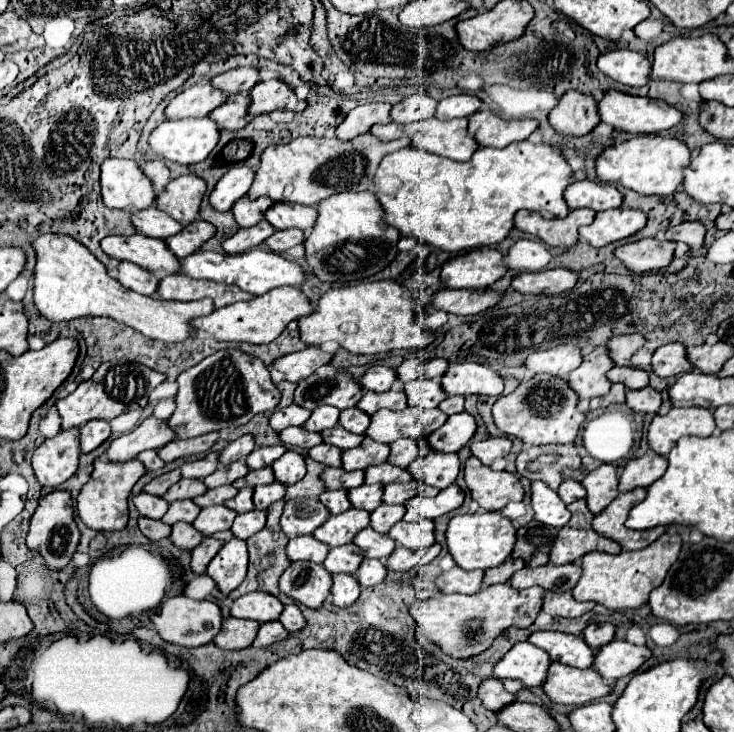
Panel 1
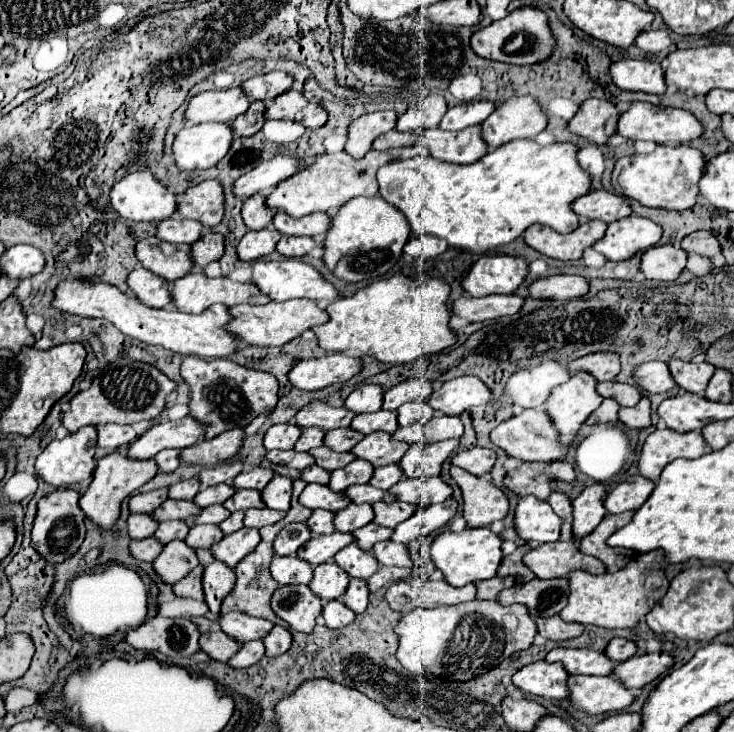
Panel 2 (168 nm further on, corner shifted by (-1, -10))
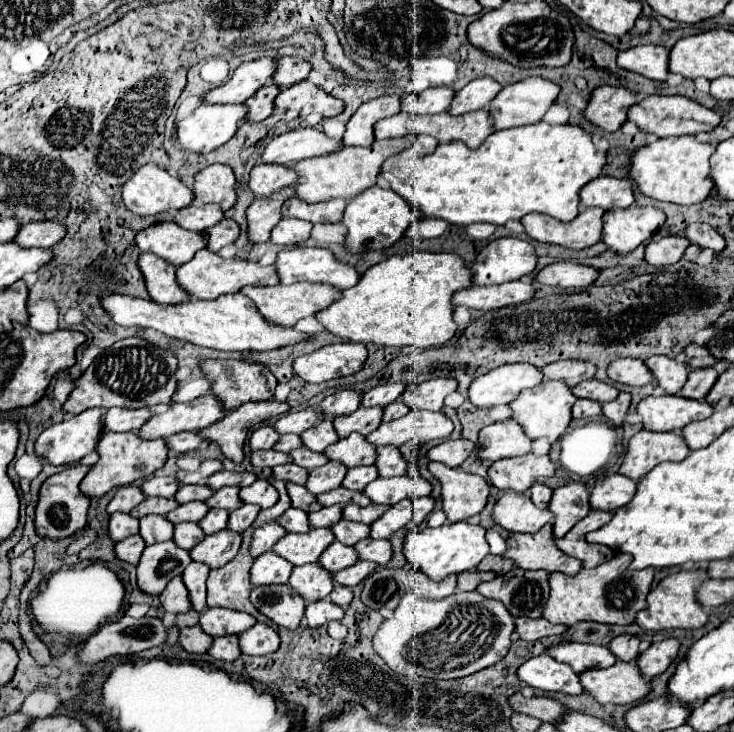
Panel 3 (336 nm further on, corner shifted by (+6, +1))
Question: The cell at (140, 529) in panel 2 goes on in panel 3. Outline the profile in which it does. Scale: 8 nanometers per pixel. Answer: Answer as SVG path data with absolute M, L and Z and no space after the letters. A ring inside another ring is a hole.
M114 513L110 517L110 525L108 525L108 535L114 543L120 543L122 539L136 535L138 533L138 519L134 519L128 513Z

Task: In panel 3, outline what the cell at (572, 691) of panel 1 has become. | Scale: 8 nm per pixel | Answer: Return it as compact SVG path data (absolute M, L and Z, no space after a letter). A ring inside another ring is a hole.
M616 663L608 669L588 669L580 675L580 681L598 703L614 703L614 705L632 705L644 699L652 687L632 663Z

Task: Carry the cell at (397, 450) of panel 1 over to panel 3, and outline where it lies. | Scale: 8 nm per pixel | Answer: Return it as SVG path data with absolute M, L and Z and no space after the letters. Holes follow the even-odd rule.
M368 465L368 467L354 467L354 469L350 469L346 473L346 477L342 481L342 487L352 489L352 491L362 491L376 477L378 477L378 471L372 469L372 465Z

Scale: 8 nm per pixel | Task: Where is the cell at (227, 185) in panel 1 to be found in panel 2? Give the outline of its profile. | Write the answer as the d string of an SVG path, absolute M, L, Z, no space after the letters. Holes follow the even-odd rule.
M277 156L269 162L259 164L257 168L243 174L241 178L237 178L233 184L233 194L243 200L253 194L267 196L267 192L271 192L281 180L293 176L301 166L303 166L303 160L299 158Z

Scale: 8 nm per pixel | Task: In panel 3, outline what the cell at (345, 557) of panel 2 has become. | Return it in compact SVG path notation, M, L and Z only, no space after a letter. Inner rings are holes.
M340 541L330 543L330 545L324 549L324 553L320 555L320 559L318 559L320 567L322 567L322 569L326 569L326 571L330 571L330 573L342 571L342 569L346 569L346 567L354 565L356 561L358 561L356 551L354 551L352 547L342 545Z

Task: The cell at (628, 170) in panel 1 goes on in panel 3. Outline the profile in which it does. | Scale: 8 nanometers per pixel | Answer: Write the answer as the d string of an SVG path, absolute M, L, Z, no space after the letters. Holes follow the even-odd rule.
M694 135L658 139L652 145L640 147L632 157L632 181L638 183L640 191L652 199L668 201L676 205L702 203L714 189L710 177L710 157L714 147L698 141Z

